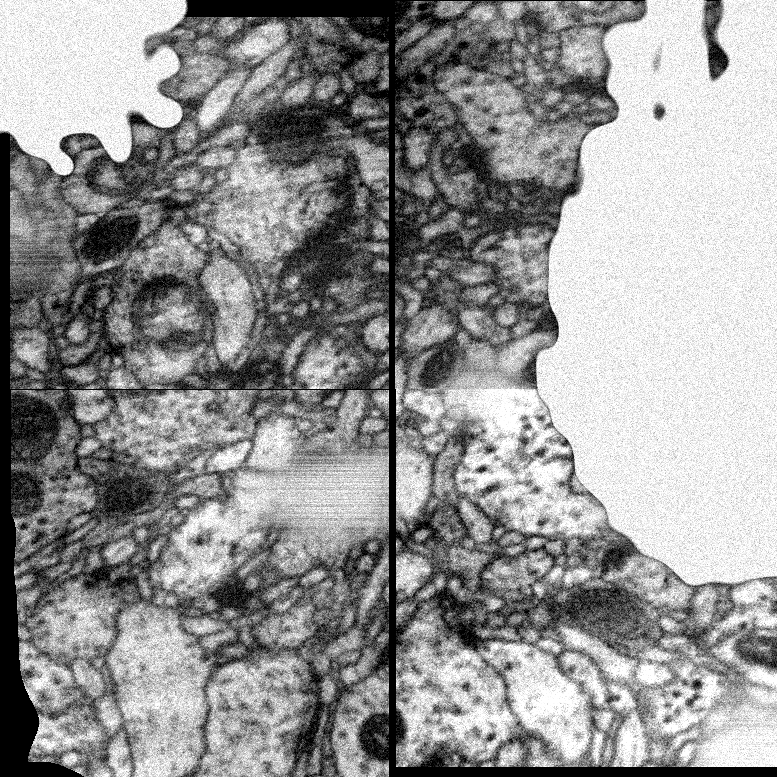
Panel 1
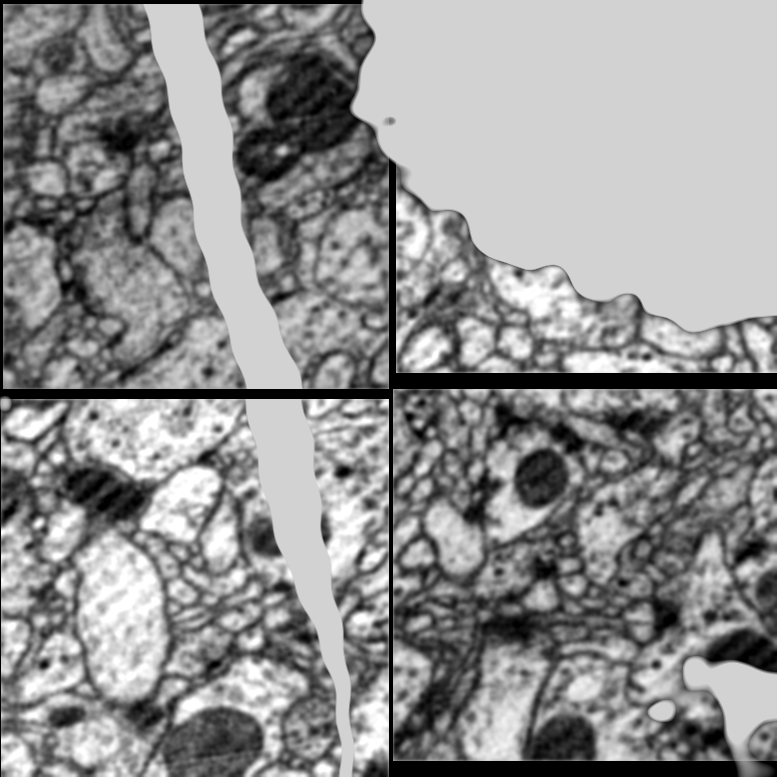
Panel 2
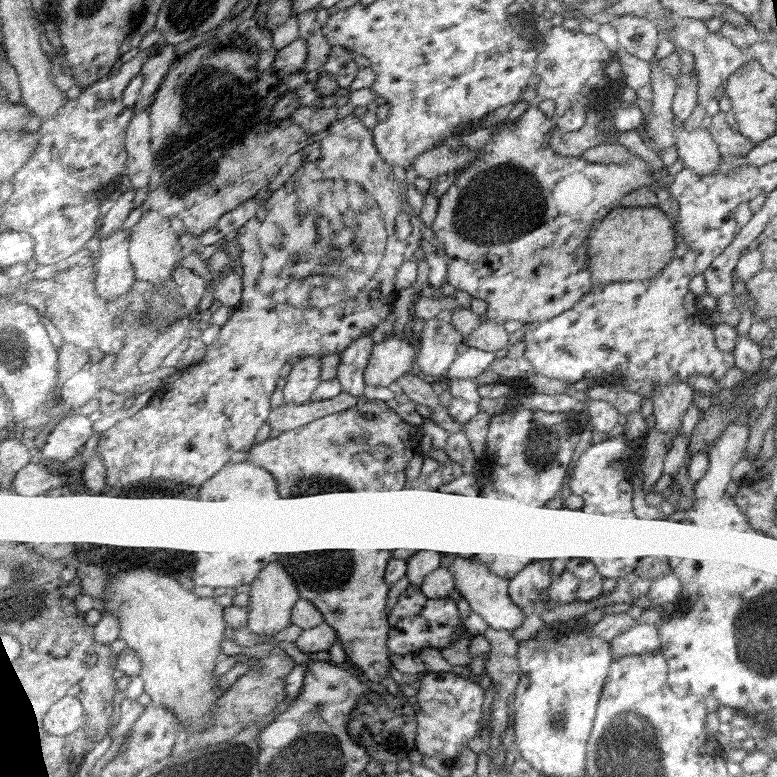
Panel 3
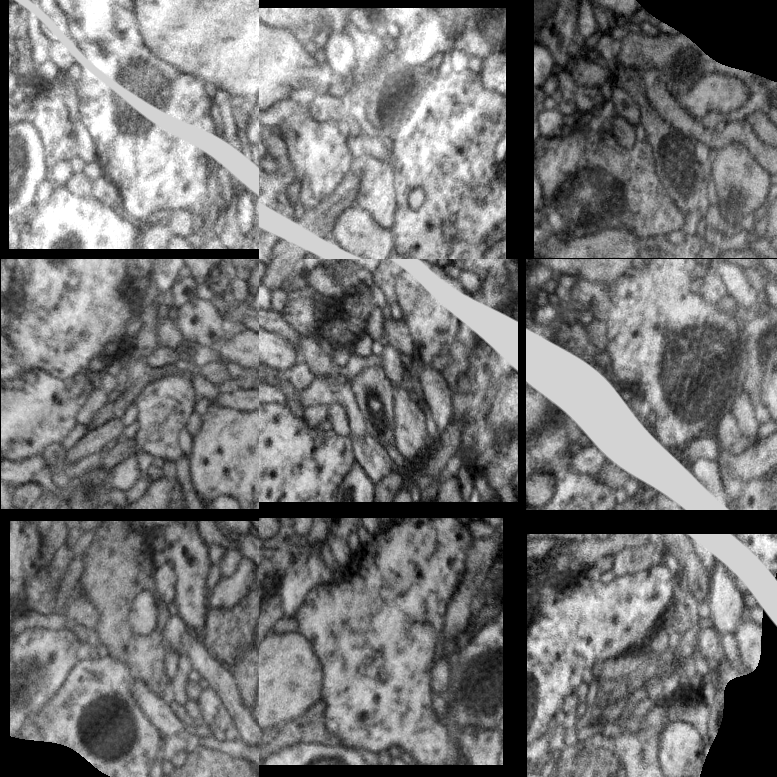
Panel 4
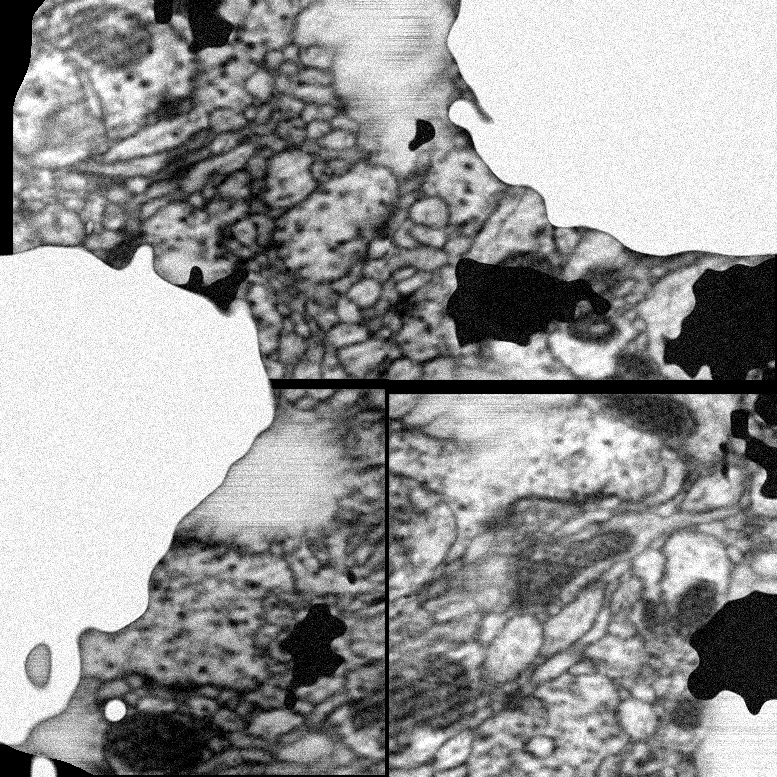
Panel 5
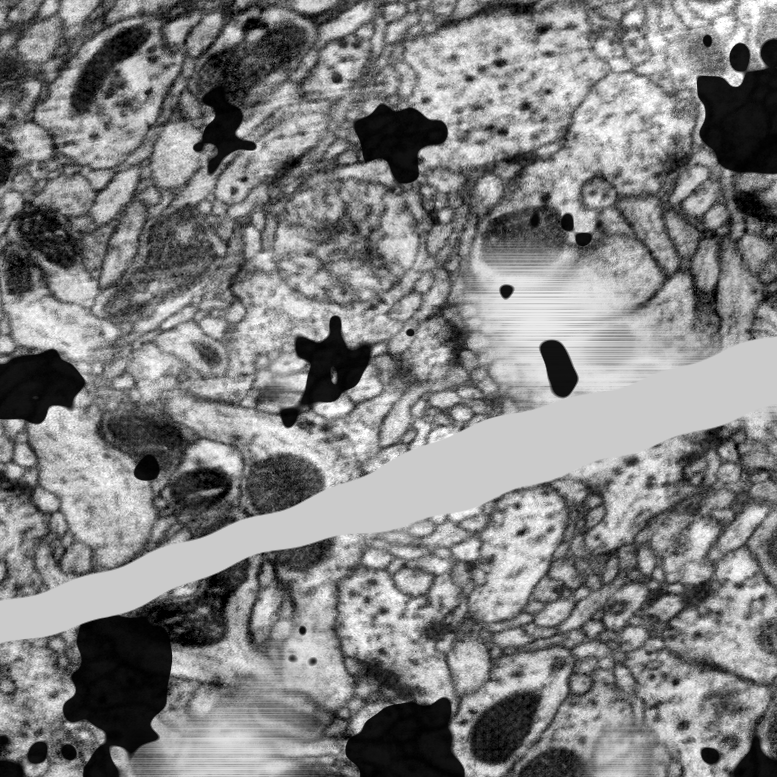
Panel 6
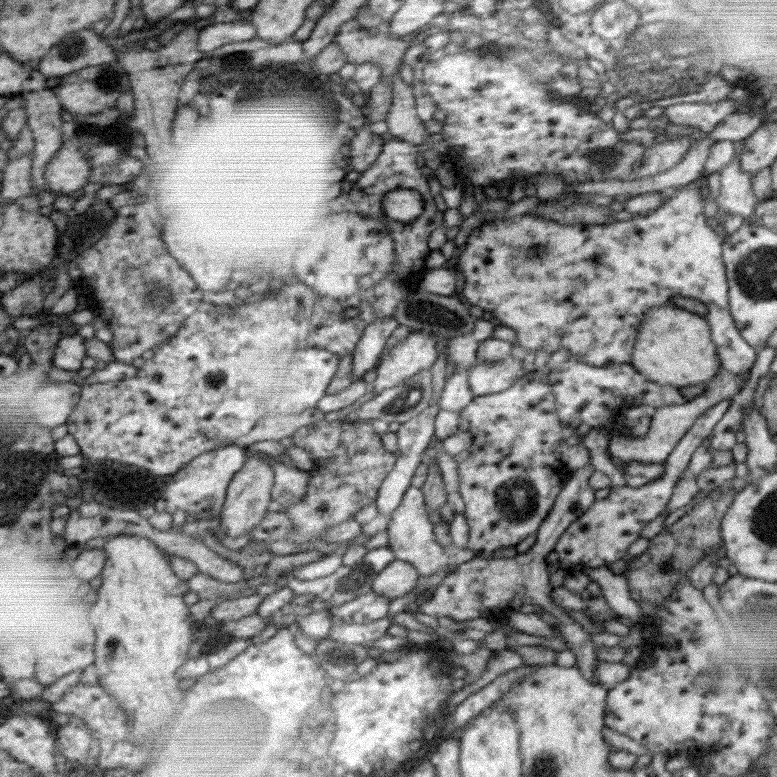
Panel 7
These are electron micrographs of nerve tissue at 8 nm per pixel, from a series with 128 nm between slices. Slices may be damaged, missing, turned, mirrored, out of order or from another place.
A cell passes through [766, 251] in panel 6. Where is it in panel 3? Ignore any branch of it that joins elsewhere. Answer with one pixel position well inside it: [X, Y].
[766, 151]

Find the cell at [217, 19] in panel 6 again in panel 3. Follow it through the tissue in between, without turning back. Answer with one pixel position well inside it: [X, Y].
[141, 164]

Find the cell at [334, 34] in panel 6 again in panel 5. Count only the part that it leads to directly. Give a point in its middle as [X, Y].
[266, 725]

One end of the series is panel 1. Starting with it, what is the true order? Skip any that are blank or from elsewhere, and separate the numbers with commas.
1, 4, 7, 2, 3, 5, 6

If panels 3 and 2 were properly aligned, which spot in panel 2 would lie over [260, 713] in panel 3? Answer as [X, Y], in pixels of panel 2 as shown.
[181, 681]

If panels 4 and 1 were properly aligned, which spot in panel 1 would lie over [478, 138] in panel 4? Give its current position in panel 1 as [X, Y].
[141, 399]

